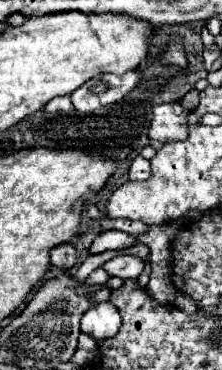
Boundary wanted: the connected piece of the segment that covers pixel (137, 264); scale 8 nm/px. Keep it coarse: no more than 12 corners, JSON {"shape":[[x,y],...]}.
{"shape":[[116,255],[102,265],[112,277],[138,279],[146,259]]}

